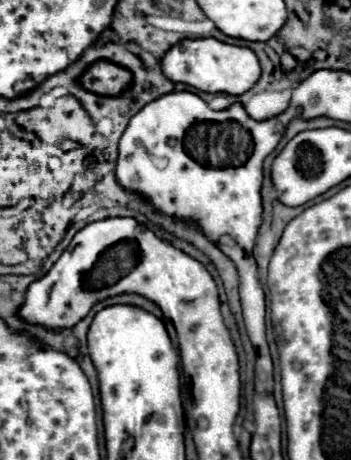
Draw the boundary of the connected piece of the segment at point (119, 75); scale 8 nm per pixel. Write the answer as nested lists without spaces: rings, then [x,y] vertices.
[[[98,60],[90,64],[86,72],[80,76],[80,86],[96,94],[116,96],[130,86],[130,80],[132,80],[132,74],[126,68],[112,64],[108,60]]]

